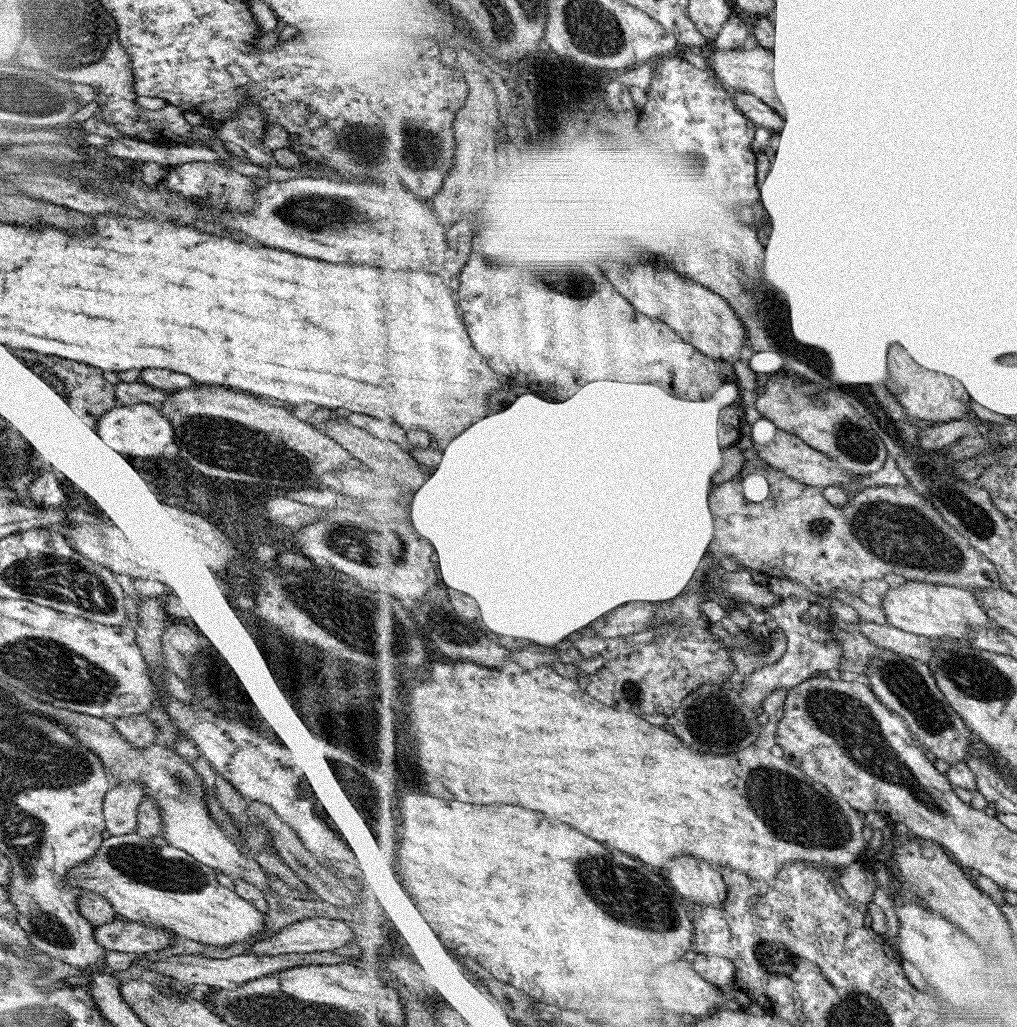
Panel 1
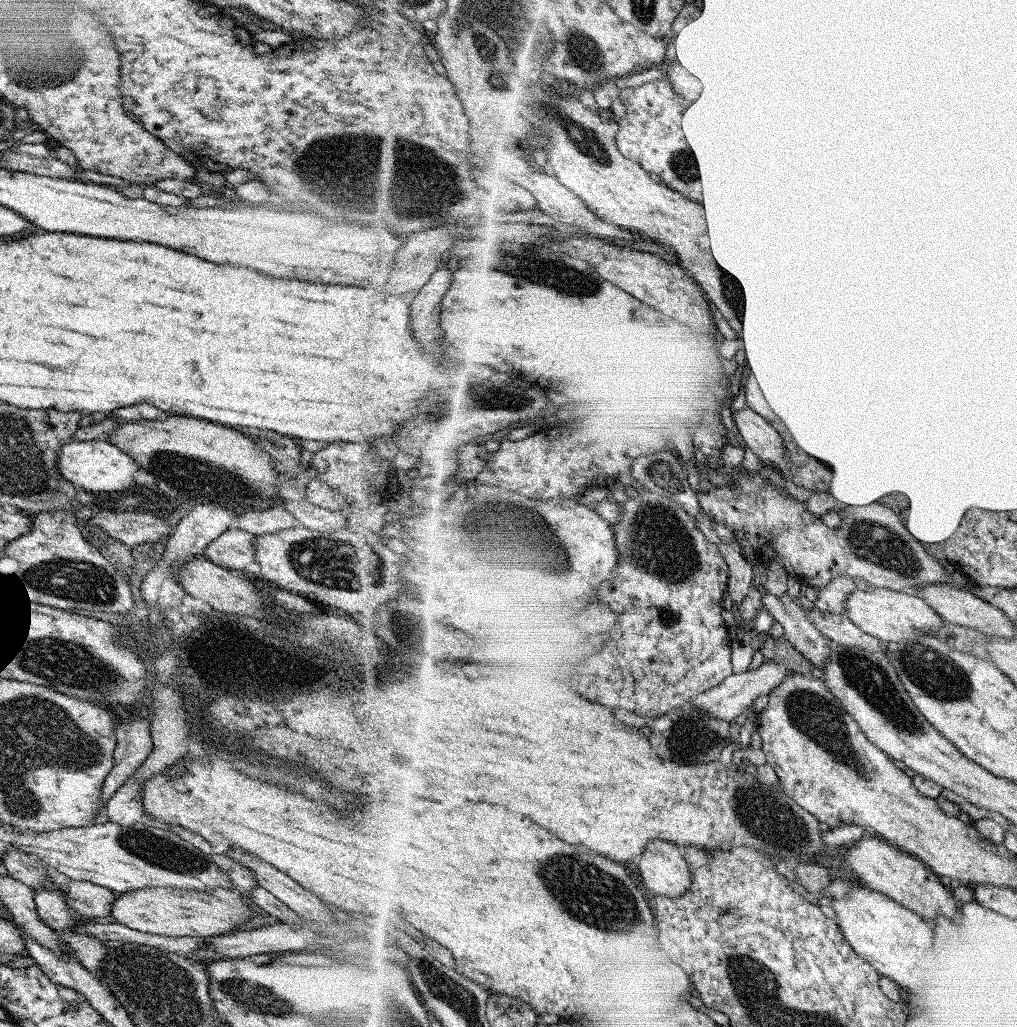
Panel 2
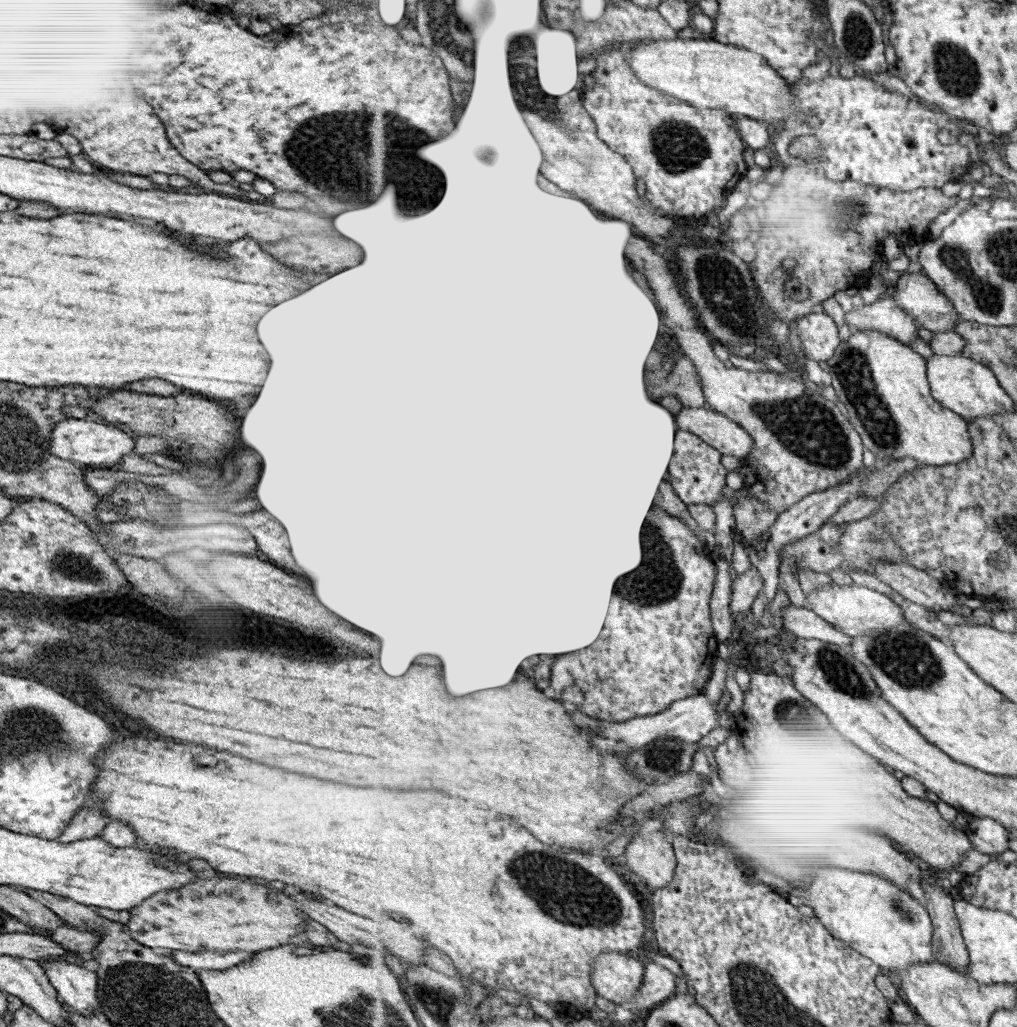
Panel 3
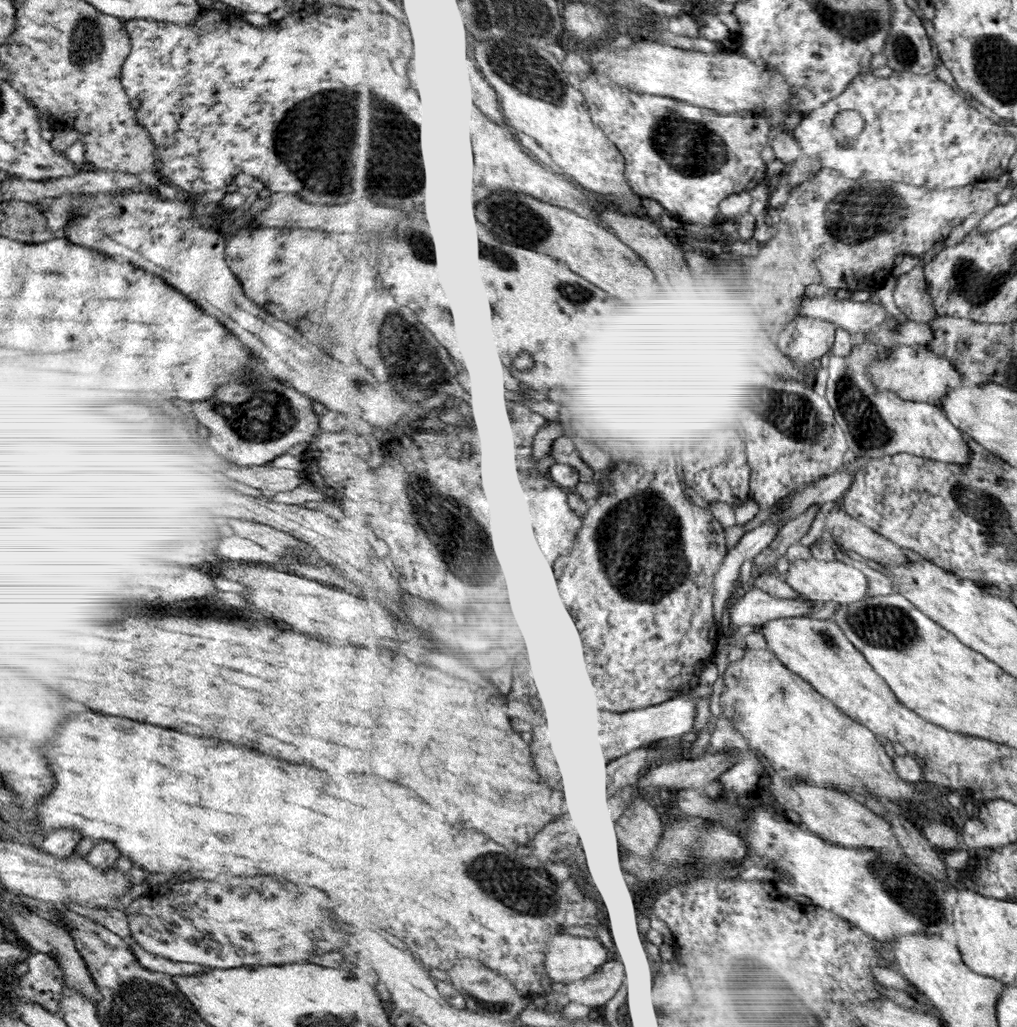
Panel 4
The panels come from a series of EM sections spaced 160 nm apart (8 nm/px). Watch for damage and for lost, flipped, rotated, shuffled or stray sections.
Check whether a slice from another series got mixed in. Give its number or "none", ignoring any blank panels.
none

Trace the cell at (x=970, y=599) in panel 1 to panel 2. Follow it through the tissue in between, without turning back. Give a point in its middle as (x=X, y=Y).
(x=887, y=615)

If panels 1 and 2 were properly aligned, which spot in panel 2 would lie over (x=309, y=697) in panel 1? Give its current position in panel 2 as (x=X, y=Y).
(x=295, y=714)

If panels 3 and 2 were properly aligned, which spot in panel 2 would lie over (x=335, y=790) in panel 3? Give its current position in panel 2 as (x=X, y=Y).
(x=333, y=799)

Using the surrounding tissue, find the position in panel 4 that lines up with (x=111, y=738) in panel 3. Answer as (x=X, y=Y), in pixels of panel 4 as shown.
(x=96, y=720)

